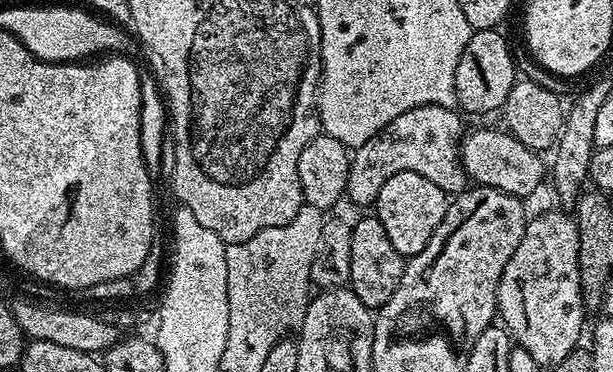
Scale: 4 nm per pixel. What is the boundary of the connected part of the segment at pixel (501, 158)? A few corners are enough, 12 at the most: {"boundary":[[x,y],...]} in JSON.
{"boundary":[[509,131],[461,140],[474,184],[524,197],[546,178],[542,156]]}

